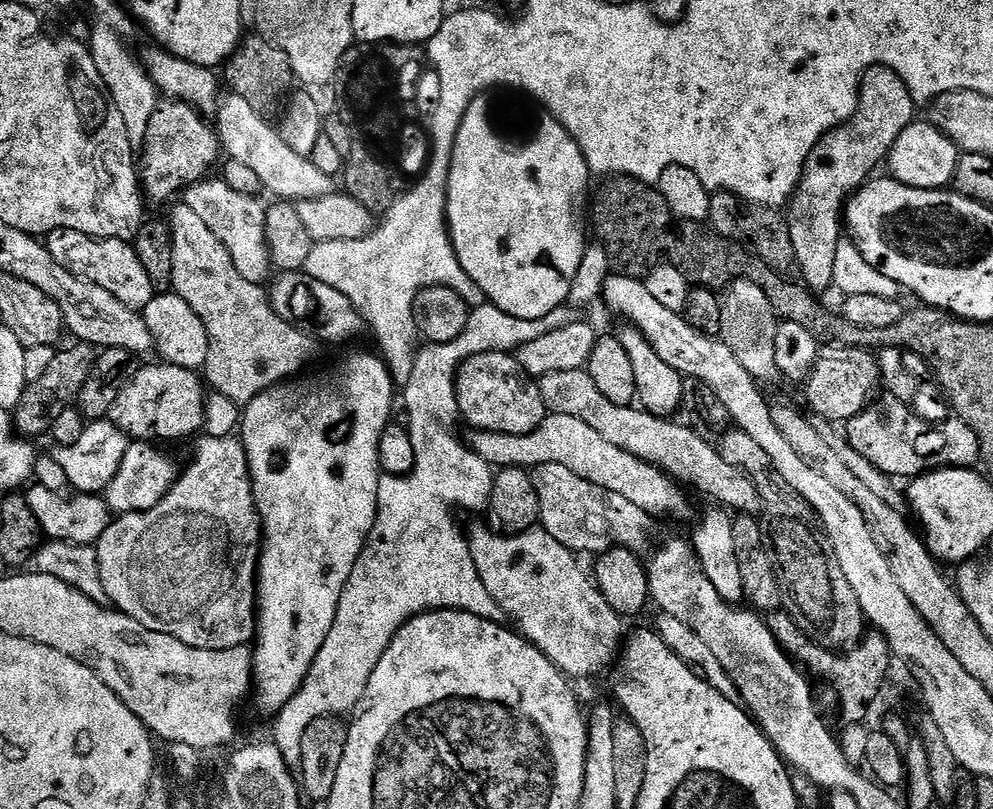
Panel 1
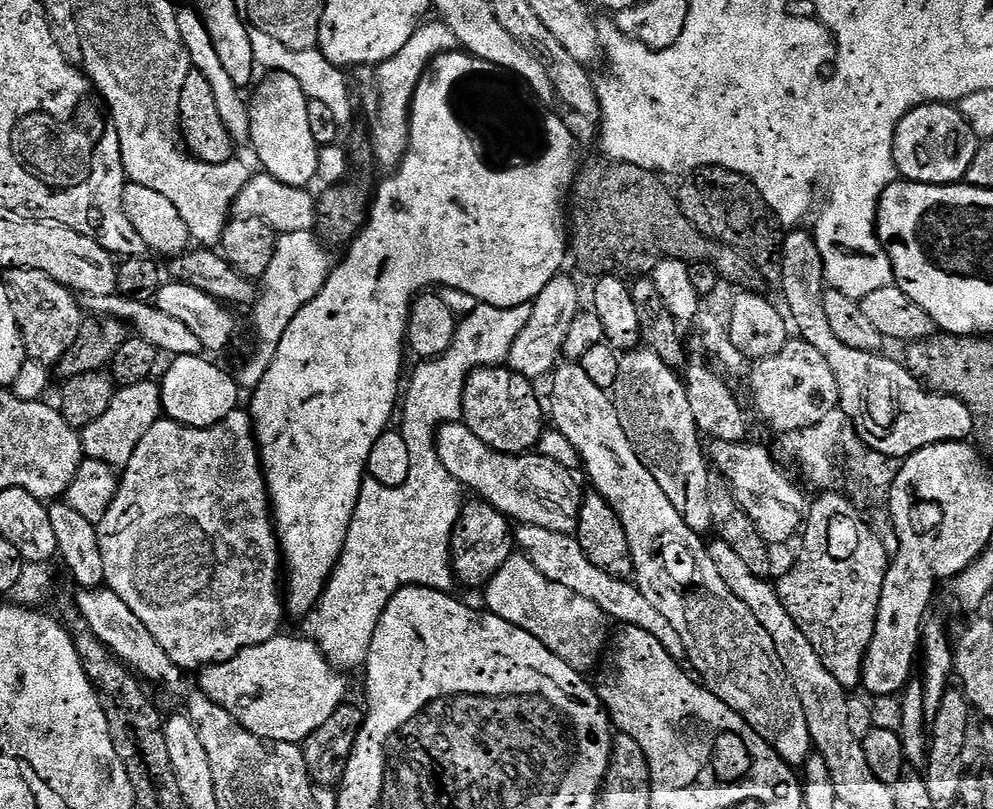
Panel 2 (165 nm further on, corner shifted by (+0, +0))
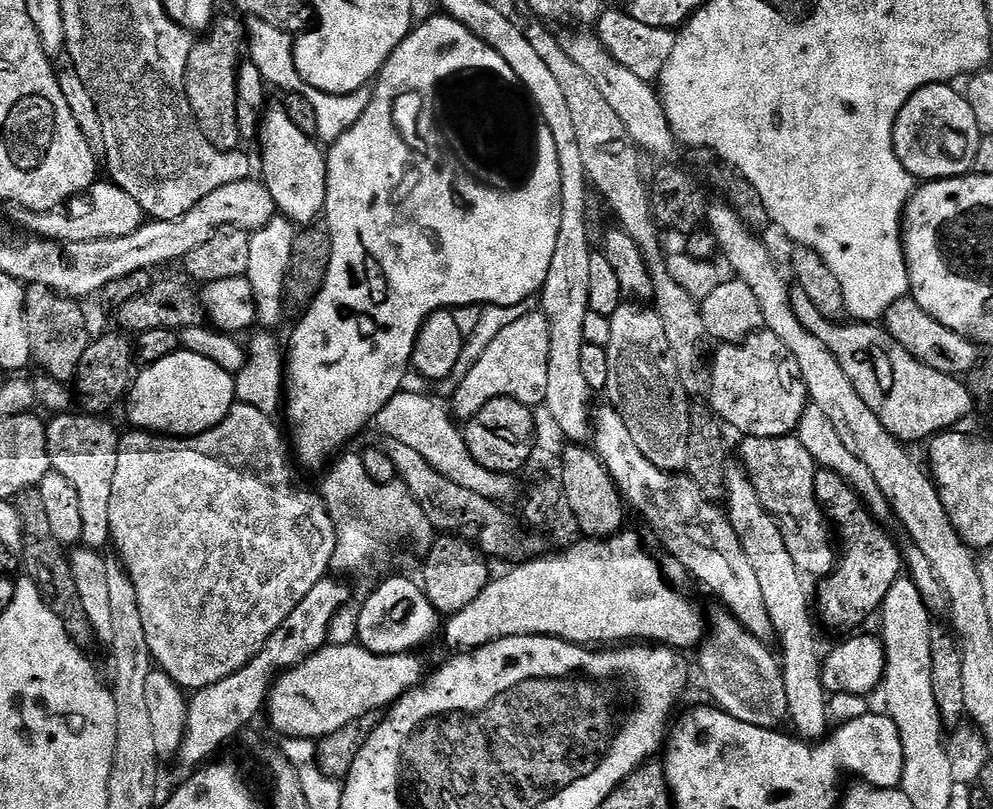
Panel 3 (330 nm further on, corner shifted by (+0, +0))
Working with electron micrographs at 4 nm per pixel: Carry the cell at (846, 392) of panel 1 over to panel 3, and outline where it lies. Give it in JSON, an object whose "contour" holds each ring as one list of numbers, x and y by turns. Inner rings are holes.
{"contour":[[761,330,748,336,745,340,724,342,715,349,712,361,712,384,708,388,707,403,712,403,712,408,717,417,729,429,737,428,741,437,747,438,778,438,791,436,799,429,800,419,809,406,808,387,802,378,802,370,798,366,798,358,790,354,786,342,778,338,778,334]]}

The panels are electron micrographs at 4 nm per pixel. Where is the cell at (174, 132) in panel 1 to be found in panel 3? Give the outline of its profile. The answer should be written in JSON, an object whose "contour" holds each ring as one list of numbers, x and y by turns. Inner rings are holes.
{"contour":[[217,15,202,38,193,43,190,58,186,62,184,79,186,98,190,102,190,110,194,110,194,118,202,134,206,134,215,148,223,152,237,151,242,144,238,130,236,83,242,63,240,52,242,56,242,45,246,40,246,24,239,15,236,16]]}

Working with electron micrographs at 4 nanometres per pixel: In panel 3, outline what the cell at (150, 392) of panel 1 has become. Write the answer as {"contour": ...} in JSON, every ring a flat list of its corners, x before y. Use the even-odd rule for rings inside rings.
{"contour":[[56,414,47,421,48,453,55,472,62,474,78,490,82,510,82,541,91,549,104,550,110,544,110,490,114,490,114,470,118,470,121,433,108,418,96,414]]}

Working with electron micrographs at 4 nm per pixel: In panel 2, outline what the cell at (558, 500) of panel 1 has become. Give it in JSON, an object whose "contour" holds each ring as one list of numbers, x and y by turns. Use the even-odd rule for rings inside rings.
{"contour":[[459,421,440,426,437,448,441,462,461,487,470,488,477,497,493,505,509,519,555,532,571,533,577,527,582,492,568,477,571,476,569,469,558,462,539,454,514,456,494,451]]}

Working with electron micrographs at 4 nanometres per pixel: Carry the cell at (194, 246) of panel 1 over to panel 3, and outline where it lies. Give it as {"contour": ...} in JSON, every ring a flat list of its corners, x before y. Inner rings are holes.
{"contour":[[97,182,91,189,73,196,65,204,59,204,45,212,31,212,25,208,13,207,11,209,12,220,21,224,28,233,42,240,55,240,64,244,81,244,82,242,94,242,106,238,122,238,126,234,132,234,145,223,145,212,130,196,126,190,122,190,111,182]]}

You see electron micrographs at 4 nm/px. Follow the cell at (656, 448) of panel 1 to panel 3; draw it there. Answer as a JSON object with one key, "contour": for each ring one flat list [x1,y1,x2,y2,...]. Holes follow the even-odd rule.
{"contour":[[795,435,778,438,749,436,743,443,740,448,740,456,744,459,742,467,758,490,758,496,762,498,766,510,778,522,786,550,790,550,790,558,794,558,801,573,809,577,828,576,838,563,838,548,837,545,836,548,832,545,834,532,816,497,814,482,818,465,810,450,806,450,806,446,802,446]]}

